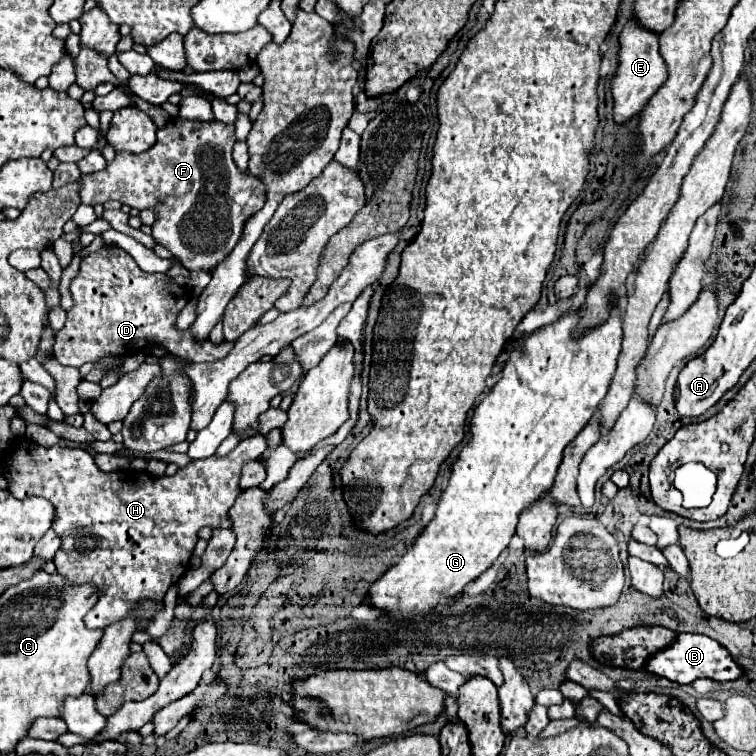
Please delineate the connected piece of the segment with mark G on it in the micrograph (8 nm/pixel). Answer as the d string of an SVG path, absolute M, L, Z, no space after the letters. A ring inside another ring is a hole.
M618 301L610 305L608 319L604 323L590 327L576 337L574 333L580 327L580 317L580 309L572 309L554 323L514 341L514 345L506 351L508 357L502 377L474 411L470 421L470 441L452 465L448 487L440 497L432 521L418 535L414 547L368 589L370 603L374 607L388 609L390 615L404 621L414 613L428 613L442 597L462 593L462 589L484 573L508 547L516 533L520 511L530 507L536 497L552 487L564 447L592 419L598 403L608 391L622 343L622 313Z

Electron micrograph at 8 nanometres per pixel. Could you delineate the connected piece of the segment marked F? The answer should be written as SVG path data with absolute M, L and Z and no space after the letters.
M174 121L158 129L156 143L138 155L120 153L98 173L78 179L80 199L86 205L120 201L134 209L152 209L156 223L152 237L178 257L186 269L212 271L240 239L244 219L264 205L260 181L240 173L232 161L234 125L220 121Z

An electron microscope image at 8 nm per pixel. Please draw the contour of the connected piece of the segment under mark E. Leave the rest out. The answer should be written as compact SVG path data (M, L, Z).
M630 19L620 33L620 65L612 79L612 95L614 95L614 119L618 123L626 123L630 117L640 113L654 91L666 81L668 67L660 55L658 33L642 29L636 19Z

